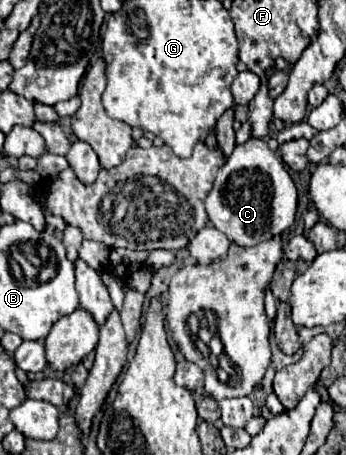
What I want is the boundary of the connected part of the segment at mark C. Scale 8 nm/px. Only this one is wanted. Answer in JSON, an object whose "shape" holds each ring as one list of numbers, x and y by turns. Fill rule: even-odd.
{"shape":[[248,139,218,169,214,187,206,197,206,213,214,227,232,243,250,247,270,239,274,233,284,233,294,223,296,185,282,161,262,139]]}

